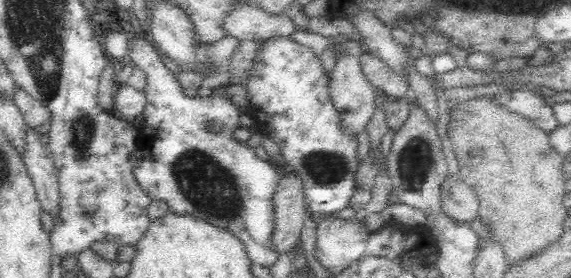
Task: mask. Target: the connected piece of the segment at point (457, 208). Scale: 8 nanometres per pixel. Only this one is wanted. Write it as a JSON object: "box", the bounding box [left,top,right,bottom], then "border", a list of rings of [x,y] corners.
{"box":[441,176,479,224],"border":[[[448,176],[441,185],[442,211],[451,219],[469,224],[479,218],[477,194],[457,177]]]}

